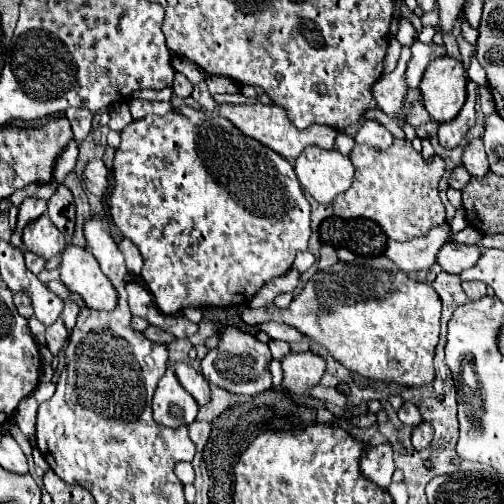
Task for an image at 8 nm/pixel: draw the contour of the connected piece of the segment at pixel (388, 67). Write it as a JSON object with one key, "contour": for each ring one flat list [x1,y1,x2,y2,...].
{"contour":[[391,38,389,41,386,57,384,59,383,73,390,73,396,68,400,58,401,49,402,45,398,42,398,40,396,38]]}

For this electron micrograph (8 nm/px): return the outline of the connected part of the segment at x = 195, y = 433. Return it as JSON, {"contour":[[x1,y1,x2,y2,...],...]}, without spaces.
{"contour":[[196,420,196,422,192,422,192,424,188,426,188,432,190,432,190,438,192,438,192,442,196,444,196,448,202,450,202,448,206,446,208,436,210,436,210,424]]}

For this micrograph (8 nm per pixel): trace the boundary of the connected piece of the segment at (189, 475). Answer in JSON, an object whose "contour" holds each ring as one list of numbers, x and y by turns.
{"contour":[[178,462,176,476,180,478,182,484,192,484,194,482,194,466,190,462]]}

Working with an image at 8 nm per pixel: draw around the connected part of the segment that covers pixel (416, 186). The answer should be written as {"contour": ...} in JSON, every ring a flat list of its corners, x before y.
{"contour":[[396,138,386,150,370,148,366,144,354,146,350,160,356,174,352,186,332,202,336,216,374,220,388,238,398,242,426,236,432,228,446,224,446,210,438,196,438,182,446,172,442,156,426,160,414,150,410,140]]}

